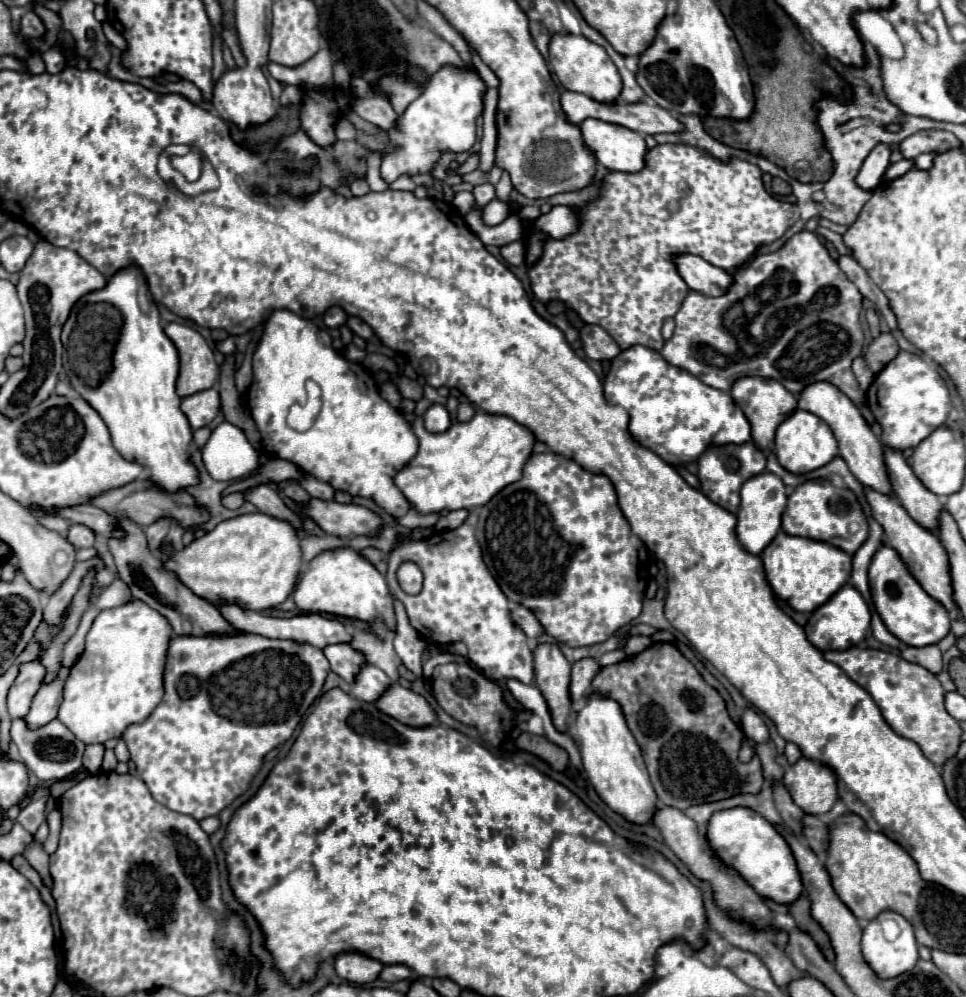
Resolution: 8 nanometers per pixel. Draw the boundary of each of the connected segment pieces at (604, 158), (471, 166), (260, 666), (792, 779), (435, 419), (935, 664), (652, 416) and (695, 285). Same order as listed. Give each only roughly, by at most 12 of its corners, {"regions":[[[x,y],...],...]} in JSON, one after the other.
{"regions":[[[586,119],[582,135],[598,163],[636,173],[648,147],[636,131]],[[478,153],[470,157],[457,169],[449,169],[450,175],[464,175],[478,167]],[[174,635],[122,737],[194,819],[250,787],[330,663],[308,643]],[[806,757],[782,783],[808,815],[828,813],[838,799],[832,769]],[[432,405],[424,413],[424,427],[442,433],[450,427],[444,405]],[[936,645],[906,647],[902,657],[926,667],[942,671],[942,651]],[[642,345],[604,379],[628,431],[672,467],[750,441],[728,393]],[[676,255],[674,265],[692,291],[726,293],[730,273],[698,255]]]}

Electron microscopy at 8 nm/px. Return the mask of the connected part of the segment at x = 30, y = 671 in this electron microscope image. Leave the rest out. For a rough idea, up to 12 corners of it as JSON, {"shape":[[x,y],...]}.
{"shape":[[38,659],[20,665],[8,693],[10,717],[24,717],[42,687]]}

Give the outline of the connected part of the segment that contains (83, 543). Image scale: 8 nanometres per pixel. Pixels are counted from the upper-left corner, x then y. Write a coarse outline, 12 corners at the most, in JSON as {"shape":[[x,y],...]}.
{"shape":[[70,525],[68,541],[76,549],[92,547],[96,535],[84,525]]}

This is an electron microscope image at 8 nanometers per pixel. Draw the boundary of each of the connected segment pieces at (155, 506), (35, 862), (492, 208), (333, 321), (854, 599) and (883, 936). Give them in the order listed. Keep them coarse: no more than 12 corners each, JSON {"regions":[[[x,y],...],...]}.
{"regions":[[[150,479],[104,491],[92,505],[140,527],[160,517],[198,525],[208,513],[186,491]],[[38,841],[24,849],[28,863],[40,873],[46,887],[52,885],[48,873],[48,853]],[[495,198],[482,209],[482,221],[495,226],[504,221],[510,210]],[[330,307],[324,313],[328,327],[342,327],[348,319],[340,307]],[[844,585],[806,623],[820,651],[860,645],[870,629],[862,595]],[[880,913],[862,933],[862,955],[880,979],[914,969],[912,925]]]}

